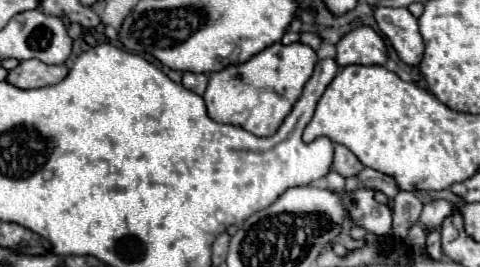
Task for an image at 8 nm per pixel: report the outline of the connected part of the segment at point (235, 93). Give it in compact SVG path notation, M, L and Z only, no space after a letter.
M276 42L276 44L268 46L266 50L258 52L256 56L252 56L248 62L228 64L228 66L224 66L218 72L208 74L208 88L202 94L202 98L206 102L208 116L212 120L220 122L220 124L240 126L240 128L252 132L254 136L272 136L280 128L284 118L290 114L294 104L298 102L298 98L300 98L300 94L304 90L304 84L312 76L312 70L314 70L316 62L318 62L318 56L316 56L316 52L308 44L294 42L294 44L284 46L284 44Z

